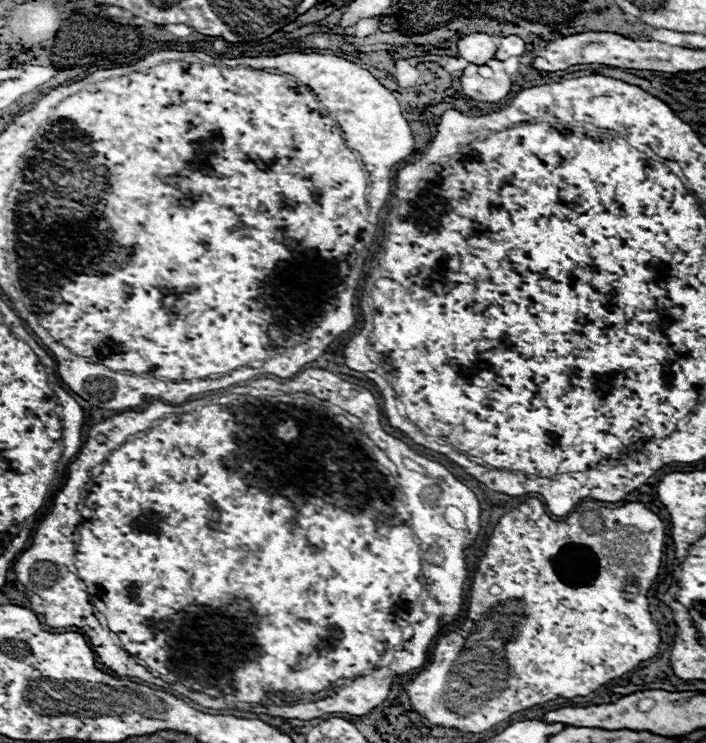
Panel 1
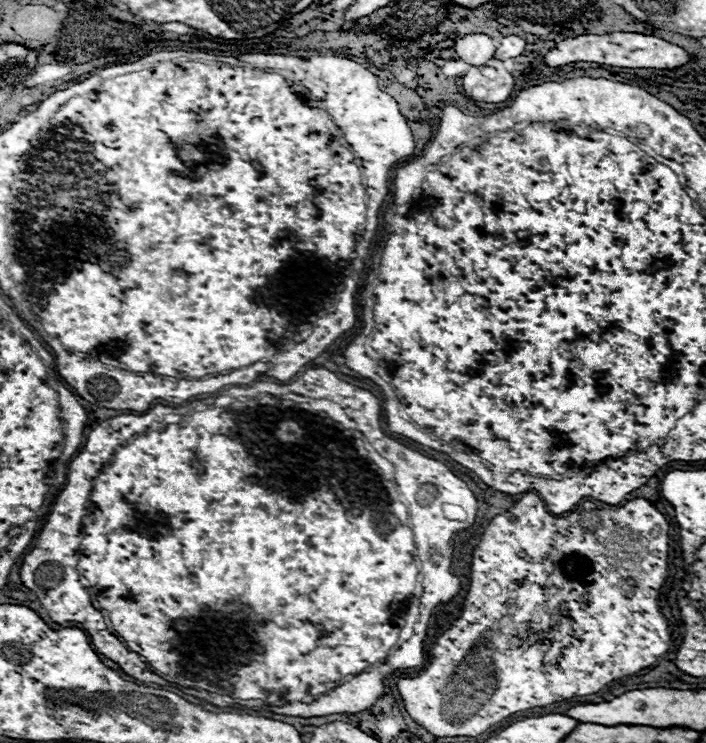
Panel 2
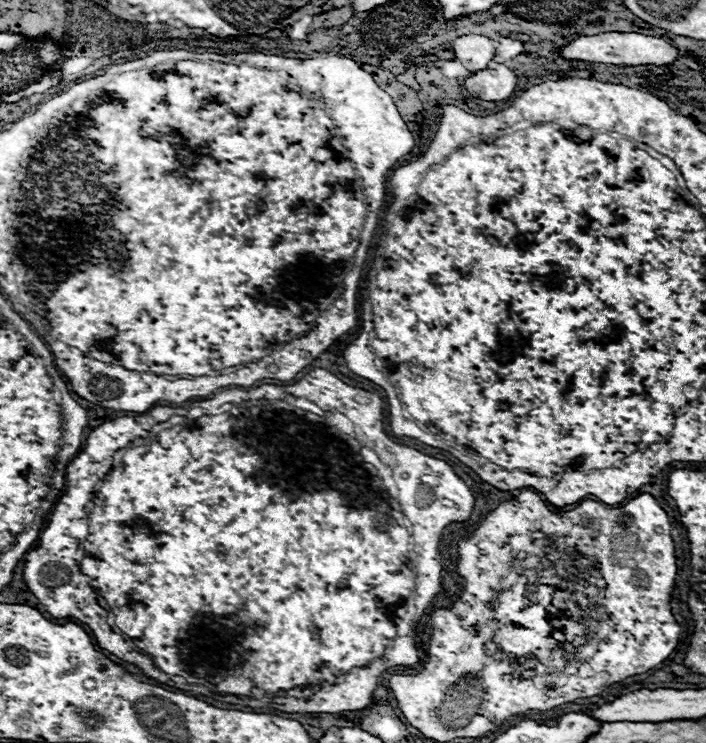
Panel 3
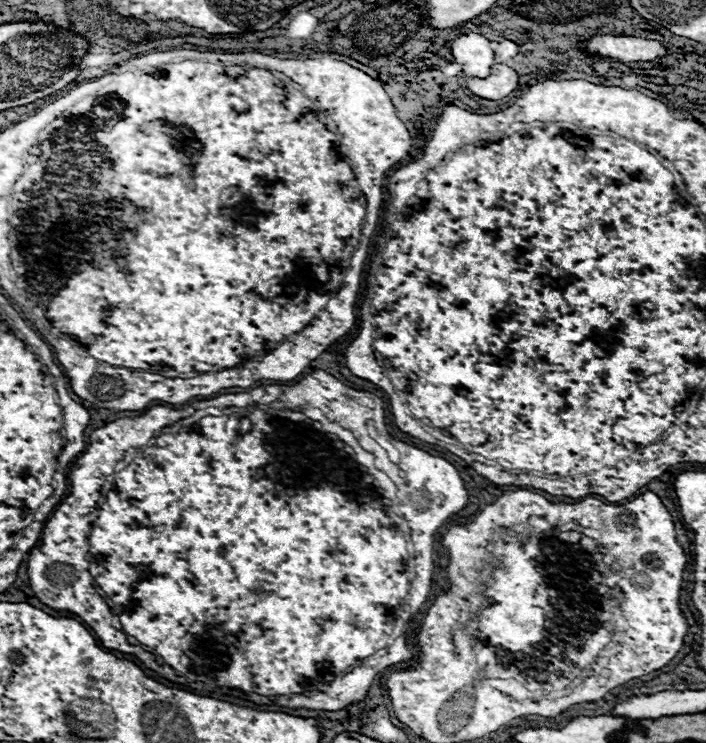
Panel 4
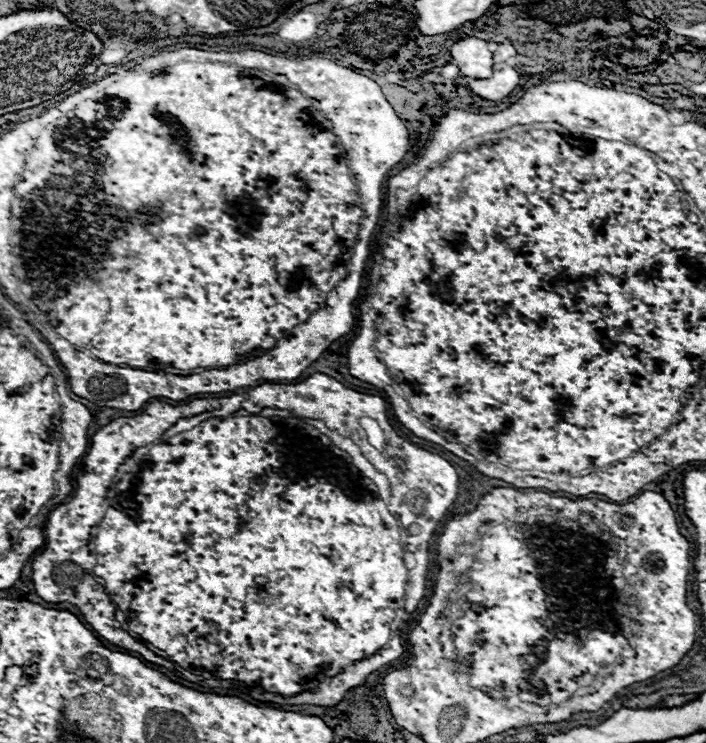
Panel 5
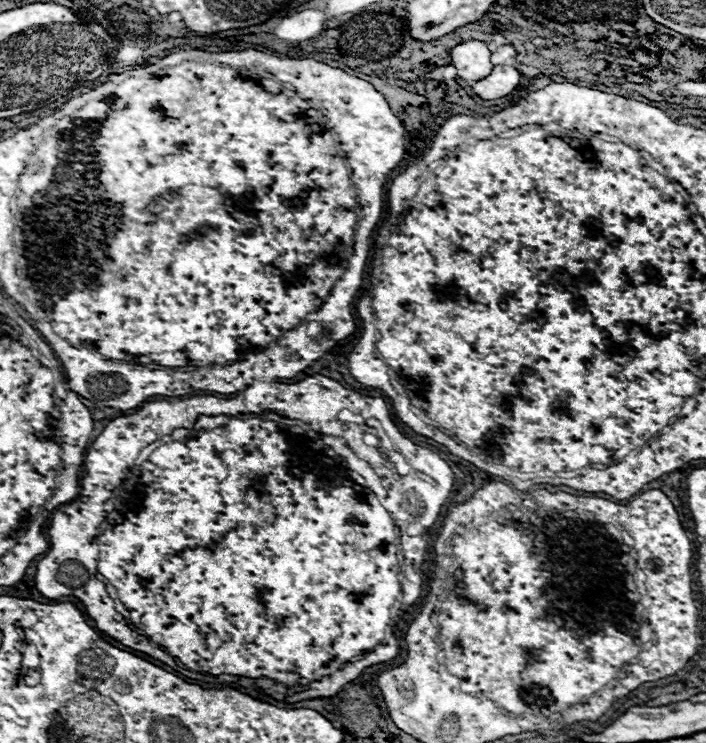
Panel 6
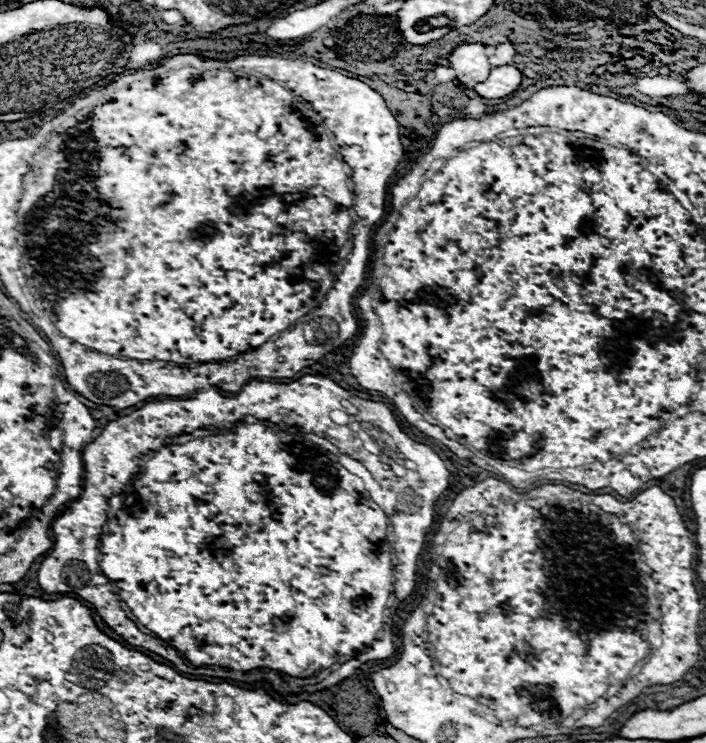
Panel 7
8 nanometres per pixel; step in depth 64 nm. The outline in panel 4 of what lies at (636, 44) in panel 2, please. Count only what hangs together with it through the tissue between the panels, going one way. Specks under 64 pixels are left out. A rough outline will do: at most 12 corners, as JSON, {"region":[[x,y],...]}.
{"region":[[592,36],[588,52],[622,62],[654,60],[664,46],[636,36]]}

